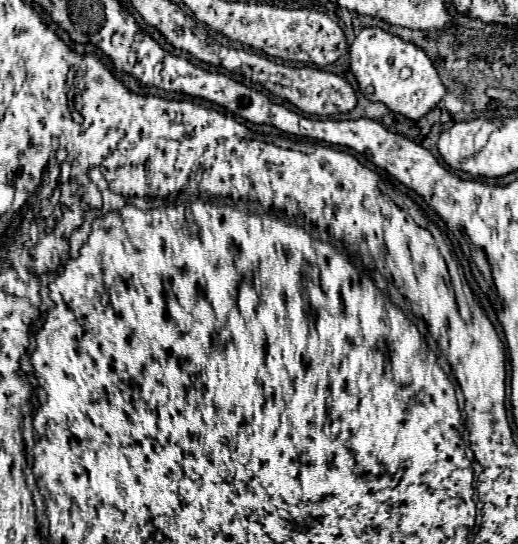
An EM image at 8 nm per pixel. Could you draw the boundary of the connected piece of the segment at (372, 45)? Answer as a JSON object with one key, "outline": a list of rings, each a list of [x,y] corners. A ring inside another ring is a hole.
{"outline":[[[364,28],[350,46],[350,68],[356,76],[360,92],[372,100],[386,104],[392,112],[410,120],[420,120],[428,114],[446,94],[444,84],[438,78],[430,58],[412,42],[404,42],[398,36],[384,32],[382,28]],[[402,68],[410,68],[410,76],[402,78]]]}

